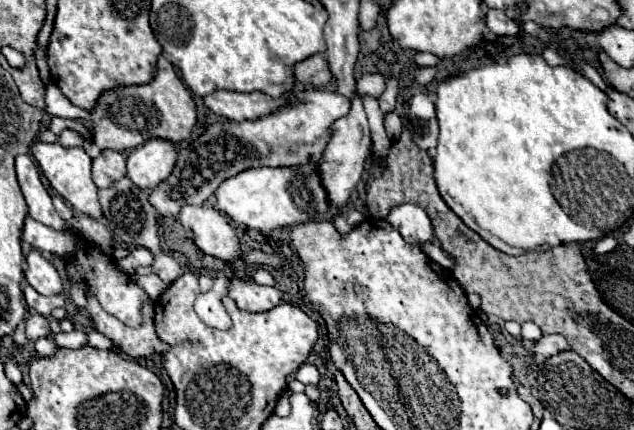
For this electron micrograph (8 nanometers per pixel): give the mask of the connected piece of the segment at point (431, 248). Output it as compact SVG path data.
M431 241L431 243L423 243L423 251L427 253L427 257L435 263L439 263L441 267L445 269L453 269L455 267L455 259L451 259L451 255L447 255L437 241Z

